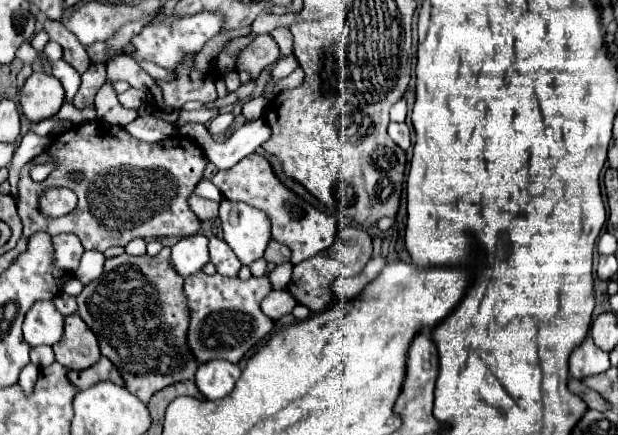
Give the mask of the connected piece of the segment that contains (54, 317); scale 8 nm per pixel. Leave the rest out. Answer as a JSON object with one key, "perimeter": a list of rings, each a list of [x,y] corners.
{"perimeter":[[[36,301],[24,317],[24,339],[32,345],[54,345],[64,331],[64,317],[52,301]]]}

